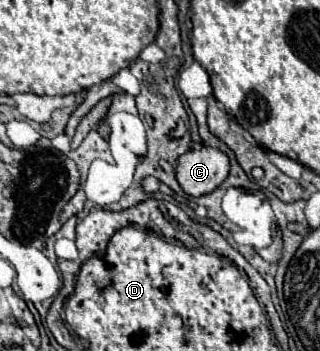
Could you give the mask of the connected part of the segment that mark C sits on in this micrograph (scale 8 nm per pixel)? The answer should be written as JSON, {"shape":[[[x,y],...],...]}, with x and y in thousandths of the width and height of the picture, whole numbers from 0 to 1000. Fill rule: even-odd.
{"shape":[[[666,419],[584,430],[578,442],[559,447],[559,464],[553,464],[553,516],[572,533],[572,544],[603,561],[628,561],[672,544],[709,510],[709,499],[716,499],[716,447],[691,425],[666,425]]]}

